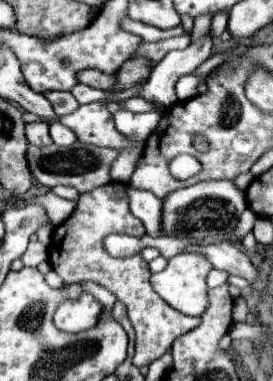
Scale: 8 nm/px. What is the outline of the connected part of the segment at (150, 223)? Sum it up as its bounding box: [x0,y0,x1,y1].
[126,185,162,237]

